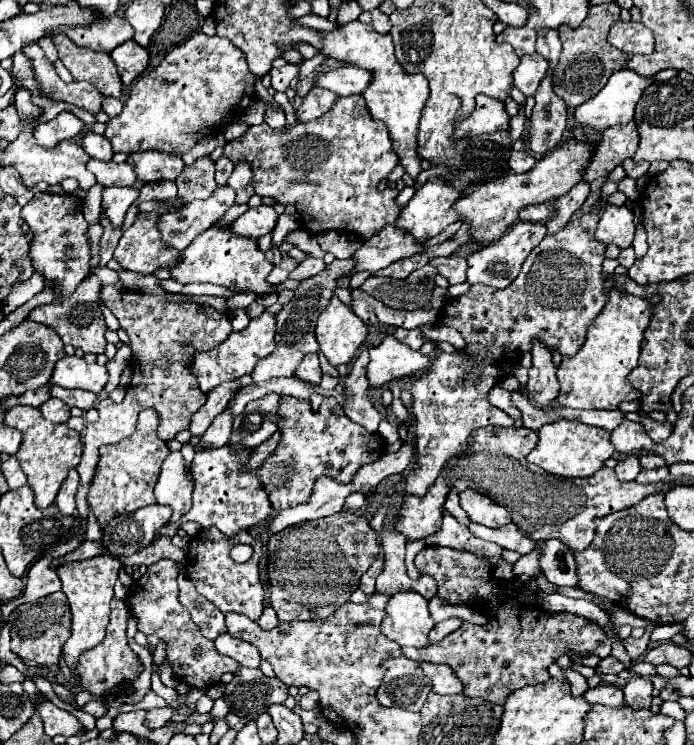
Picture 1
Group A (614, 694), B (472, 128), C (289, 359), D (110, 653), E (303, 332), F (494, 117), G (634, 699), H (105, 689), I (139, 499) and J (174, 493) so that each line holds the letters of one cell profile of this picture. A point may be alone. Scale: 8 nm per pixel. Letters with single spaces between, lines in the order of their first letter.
A
B F
C E
D H
G
I
J

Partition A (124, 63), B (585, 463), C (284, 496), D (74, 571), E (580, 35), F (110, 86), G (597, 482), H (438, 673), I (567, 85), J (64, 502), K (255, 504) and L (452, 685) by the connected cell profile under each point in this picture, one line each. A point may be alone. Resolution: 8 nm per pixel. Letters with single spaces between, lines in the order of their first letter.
A
B
C
D
E I
F
G
H L
J
K

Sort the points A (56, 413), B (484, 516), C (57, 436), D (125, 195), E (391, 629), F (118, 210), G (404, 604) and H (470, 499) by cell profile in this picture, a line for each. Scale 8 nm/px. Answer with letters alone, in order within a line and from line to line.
A
B H
C
D F
E G

